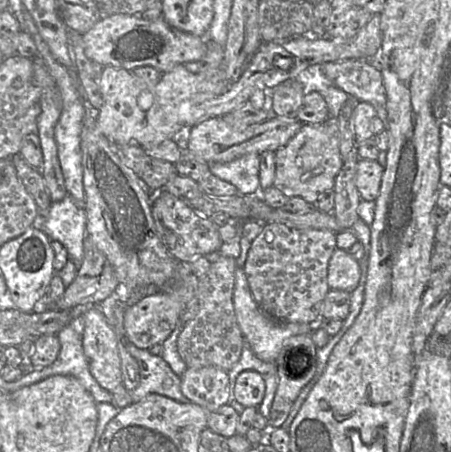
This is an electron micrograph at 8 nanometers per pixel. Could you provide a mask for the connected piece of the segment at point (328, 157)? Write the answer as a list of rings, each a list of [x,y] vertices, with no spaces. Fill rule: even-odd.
[[[328,117],[319,124],[303,124],[287,144],[275,151],[273,187],[286,198],[300,197],[314,204],[320,193],[334,187],[335,177],[342,166],[339,144],[336,118]]]

